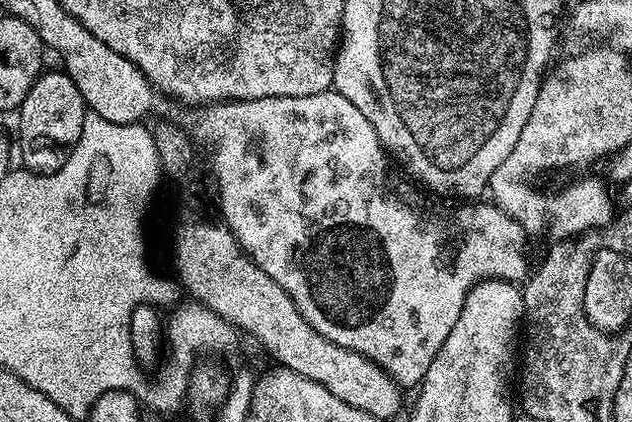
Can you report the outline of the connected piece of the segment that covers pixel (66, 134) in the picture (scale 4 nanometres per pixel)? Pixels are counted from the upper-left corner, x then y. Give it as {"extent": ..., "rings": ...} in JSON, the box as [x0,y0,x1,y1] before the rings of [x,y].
{"extent":[17,71,88,175],"rings":[[[62,71],[40,73],[33,87],[29,87],[29,95],[25,95],[17,110],[17,153],[18,156],[19,153],[23,156],[22,168],[35,175],[56,173],[65,163],[65,159],[69,159],[73,147],[81,139],[81,127],[88,112],[81,91],[77,91],[77,83],[73,83],[70,75]]]}

